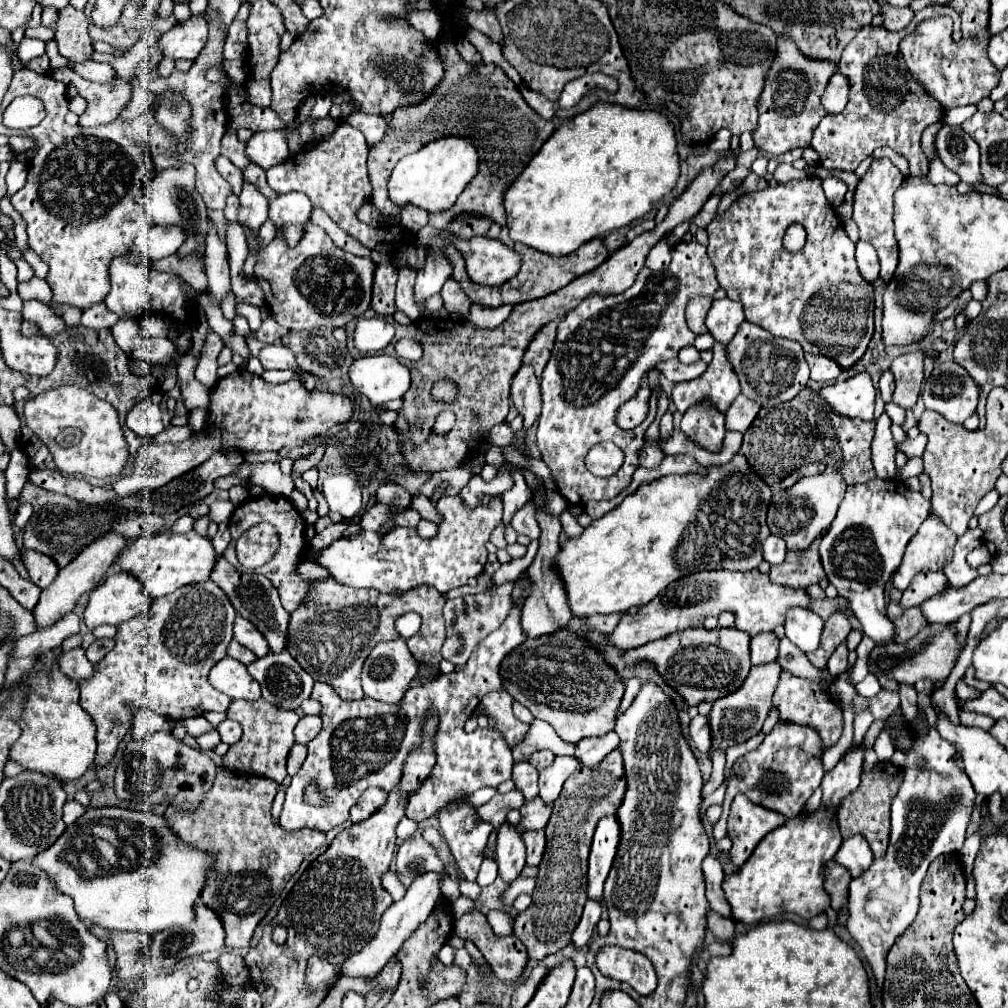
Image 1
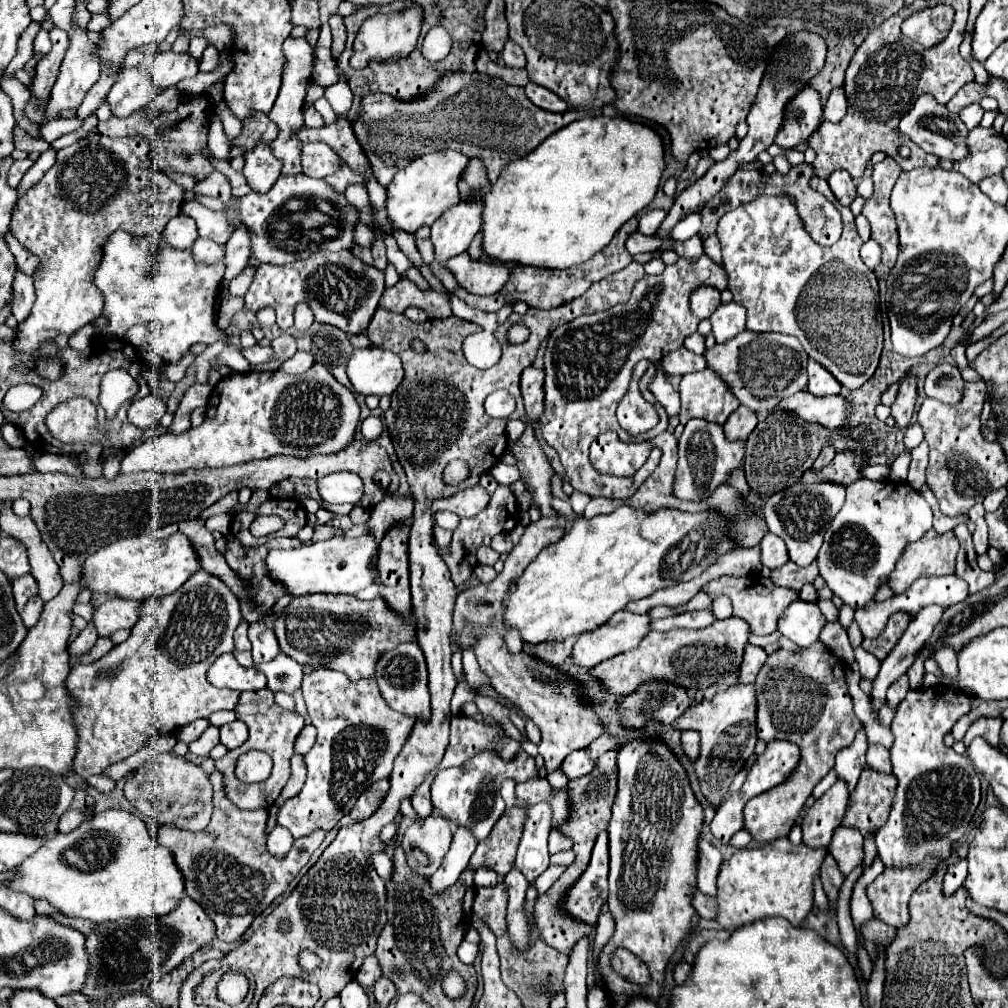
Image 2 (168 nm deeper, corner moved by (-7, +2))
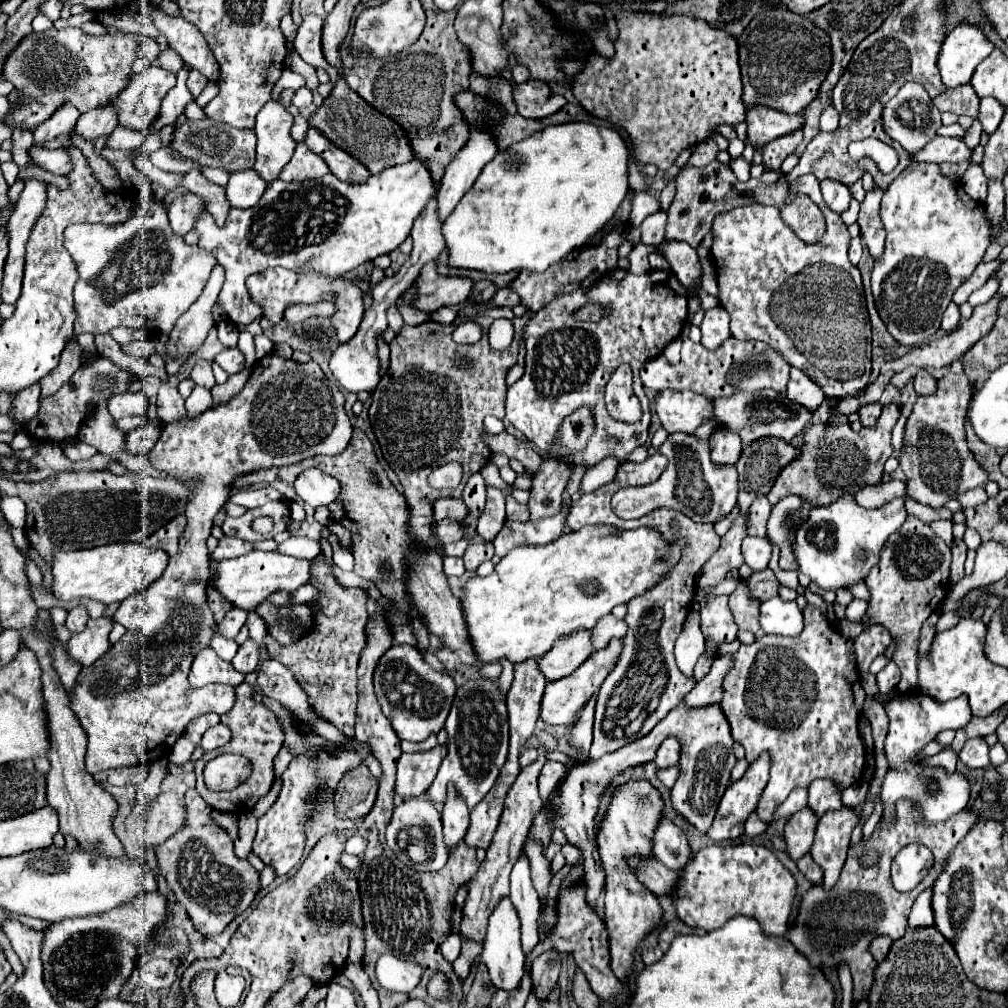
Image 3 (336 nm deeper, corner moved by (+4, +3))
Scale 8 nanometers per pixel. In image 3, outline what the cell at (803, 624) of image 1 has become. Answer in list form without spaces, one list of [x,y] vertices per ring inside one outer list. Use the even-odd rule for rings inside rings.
[[[773,596],[761,602],[759,624],[767,634],[797,636],[803,630],[803,614],[797,602],[785,602],[779,596]]]

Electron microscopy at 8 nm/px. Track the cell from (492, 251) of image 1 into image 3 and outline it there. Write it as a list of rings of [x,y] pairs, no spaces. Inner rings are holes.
[[[429,262],[421,268],[413,286],[417,288],[417,298],[411,302],[411,306],[433,314],[443,306],[455,306],[459,302],[465,302],[473,288],[473,282],[467,278],[439,276],[435,262]]]

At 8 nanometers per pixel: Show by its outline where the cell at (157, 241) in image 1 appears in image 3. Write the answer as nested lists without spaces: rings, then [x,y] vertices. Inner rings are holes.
[[[193,192],[185,196],[177,196],[169,206],[169,222],[173,232],[177,232],[179,236],[185,236],[189,230],[193,230],[193,226],[197,224],[205,208],[207,204],[203,202],[203,198]]]

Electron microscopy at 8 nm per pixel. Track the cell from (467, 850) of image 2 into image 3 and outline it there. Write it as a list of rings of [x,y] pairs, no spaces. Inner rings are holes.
[[[449,784],[447,790],[447,800],[443,804],[443,836],[445,844],[449,844],[449,850],[453,850],[455,844],[463,840],[469,828],[469,808],[459,796],[455,784]]]

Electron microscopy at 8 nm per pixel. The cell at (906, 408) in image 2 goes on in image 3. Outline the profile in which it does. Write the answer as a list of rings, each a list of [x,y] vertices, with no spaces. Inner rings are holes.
[[[889,404],[883,408],[879,420],[871,428],[853,432],[849,424],[813,424],[803,430],[803,444],[799,456],[791,460],[777,476],[769,502],[777,504],[781,498],[795,494],[813,506],[827,506],[843,494],[855,494],[857,490],[873,484],[881,484],[883,464],[893,454],[891,428],[899,418],[899,406]]]

